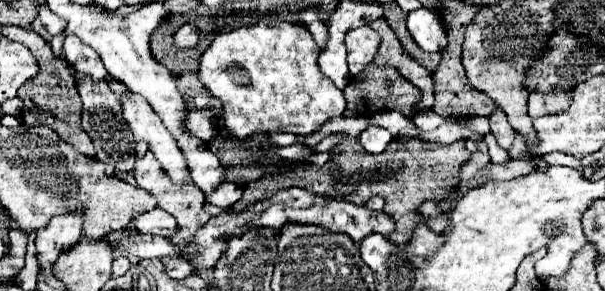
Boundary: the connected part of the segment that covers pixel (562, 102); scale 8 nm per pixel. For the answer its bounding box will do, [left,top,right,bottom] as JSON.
[528,89,572,119]

